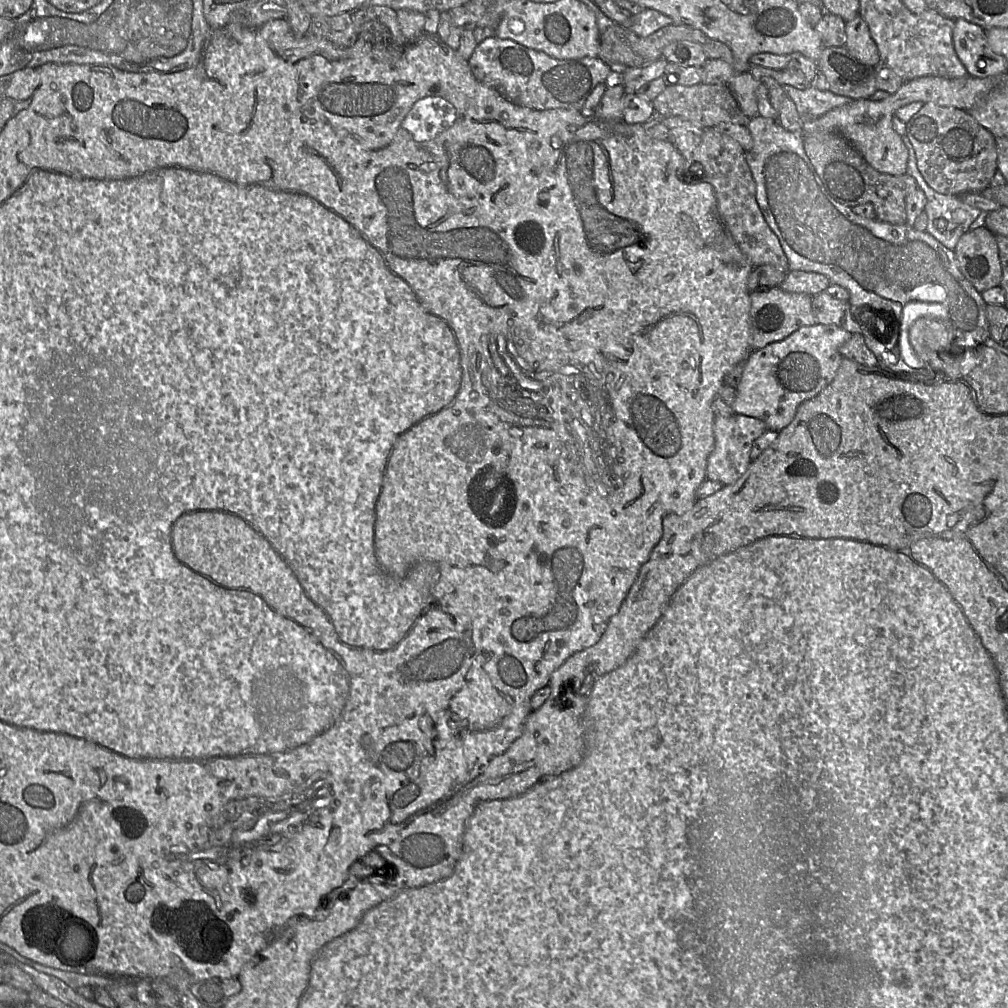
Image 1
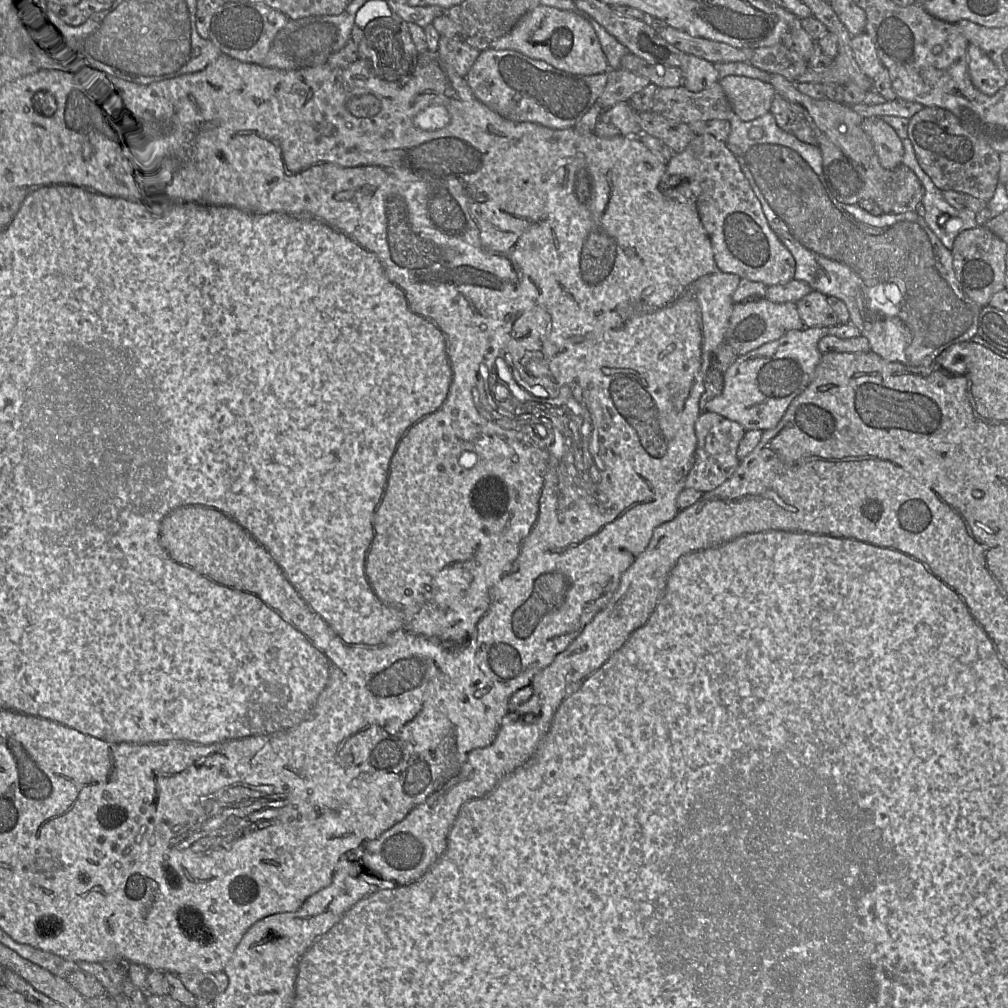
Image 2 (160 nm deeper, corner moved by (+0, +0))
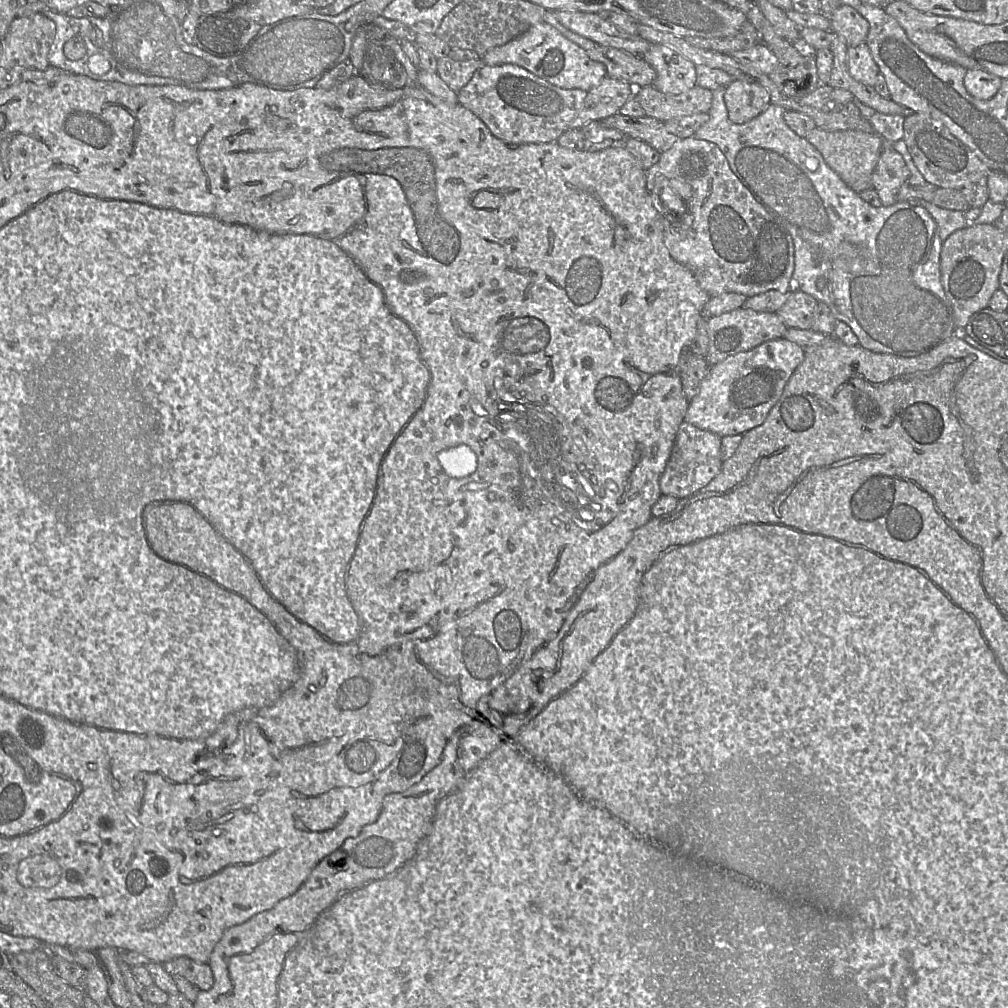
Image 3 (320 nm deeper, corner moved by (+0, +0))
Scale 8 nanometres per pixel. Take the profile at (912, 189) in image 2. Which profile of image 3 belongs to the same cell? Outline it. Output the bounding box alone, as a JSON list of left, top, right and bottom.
[872,148,910,207]

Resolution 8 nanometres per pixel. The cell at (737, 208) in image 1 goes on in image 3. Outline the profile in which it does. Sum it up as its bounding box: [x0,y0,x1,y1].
[646,137,795,297]

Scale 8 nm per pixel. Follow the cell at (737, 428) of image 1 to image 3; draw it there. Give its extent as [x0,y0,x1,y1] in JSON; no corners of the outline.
[660,421,722,500]

